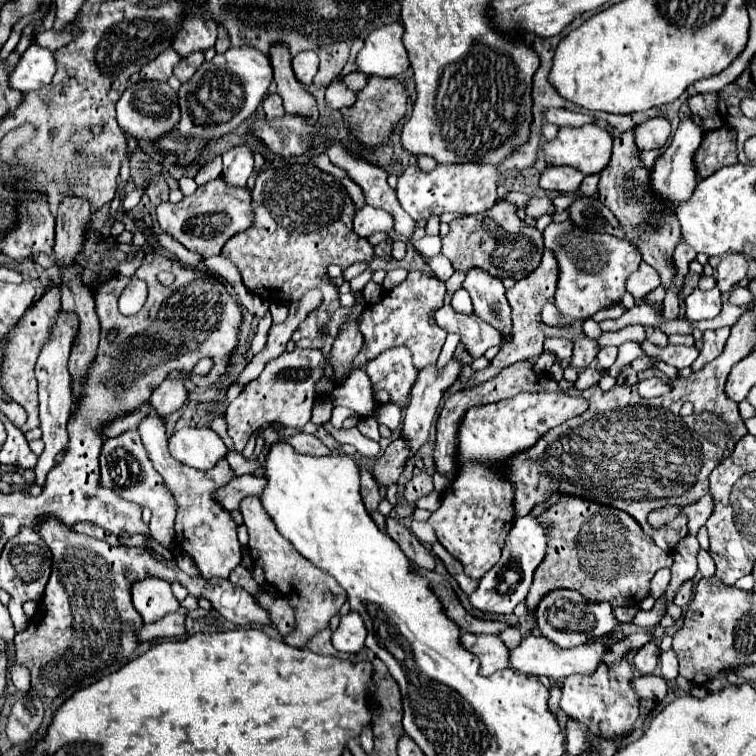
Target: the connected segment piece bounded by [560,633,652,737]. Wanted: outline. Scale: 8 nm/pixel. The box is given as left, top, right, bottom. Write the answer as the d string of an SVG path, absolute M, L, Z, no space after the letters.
M632 633L622 641L614 641L610 647L610 653L602 661L602 665L596 669L594 675L570 675L566 677L562 685L562 699L560 707L562 711L580 721L582 725L588 727L590 733L596 733L598 737L616 737L622 735L624 731L630 731L636 725L638 719L638 701L634 689L630 687L632 675L632 665L626 661L626 653L630 647L642 647L652 639L650 633Z

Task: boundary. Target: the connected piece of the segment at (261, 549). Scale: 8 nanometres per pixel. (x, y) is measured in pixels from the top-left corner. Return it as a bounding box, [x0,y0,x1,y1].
[240,497,346,647]

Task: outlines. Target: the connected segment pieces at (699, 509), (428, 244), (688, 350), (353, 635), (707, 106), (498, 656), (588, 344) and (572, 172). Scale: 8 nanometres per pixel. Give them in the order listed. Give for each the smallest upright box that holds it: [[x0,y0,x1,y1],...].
[[686,495,714,535],[408,237,440,257],[642,341,698,369],[332,611,368,653],[688,93,718,117],[462,633,510,675],[572,339,598,369],[540,165,586,191]]

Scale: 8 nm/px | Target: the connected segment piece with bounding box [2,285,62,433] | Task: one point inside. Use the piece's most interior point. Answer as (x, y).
(24, 345)

